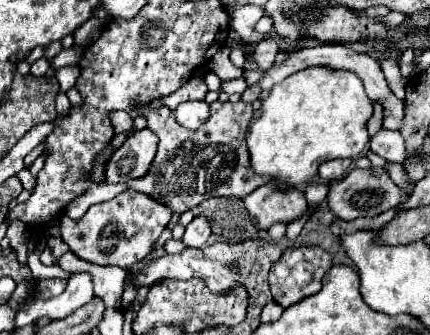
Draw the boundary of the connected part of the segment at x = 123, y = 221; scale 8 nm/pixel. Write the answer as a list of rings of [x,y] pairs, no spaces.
[[[128,189],[120,193],[120,197],[92,205],[80,221],[72,221],[66,215],[60,217],[60,237],[64,243],[68,243],[70,251],[84,261],[130,269],[154,249],[154,243],[158,241],[160,233],[170,223],[170,219],[172,209],[168,205],[158,203],[156,199],[144,193]]]

